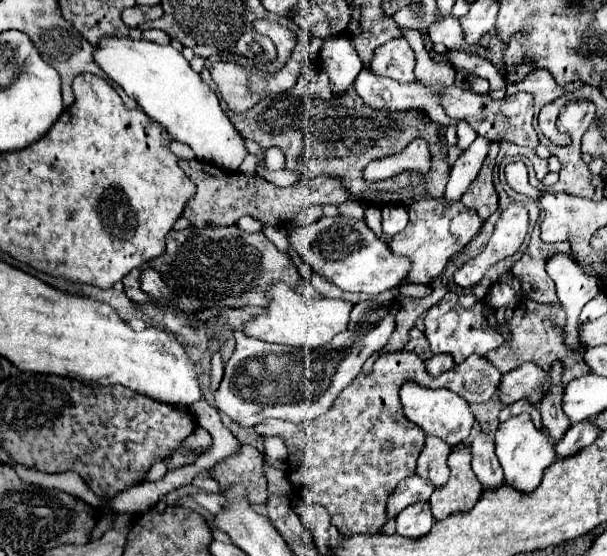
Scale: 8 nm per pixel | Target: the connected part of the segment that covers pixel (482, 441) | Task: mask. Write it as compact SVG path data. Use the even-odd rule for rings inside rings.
M482 431L470 445L472 449L472 471L484 485L484 489L492 489L504 483L502 467L494 455L494 437Z

